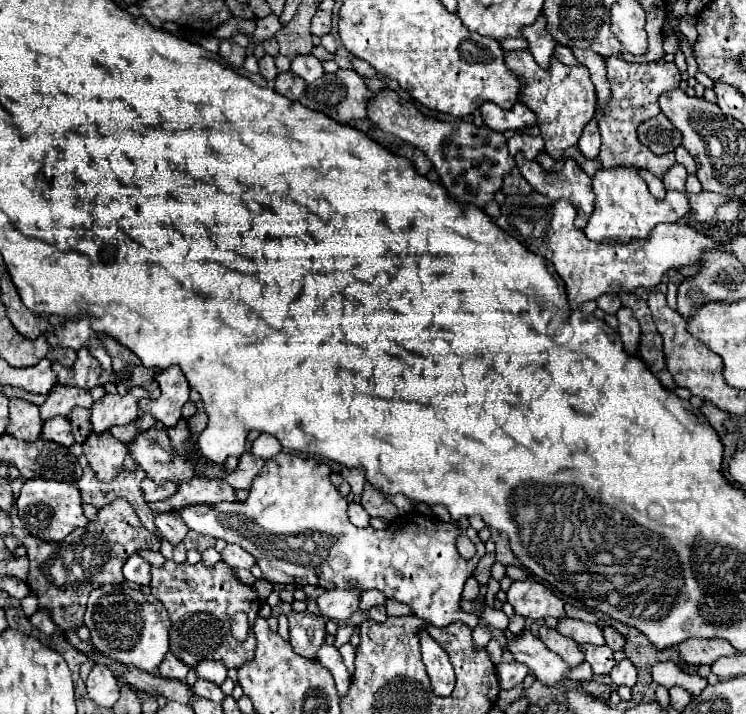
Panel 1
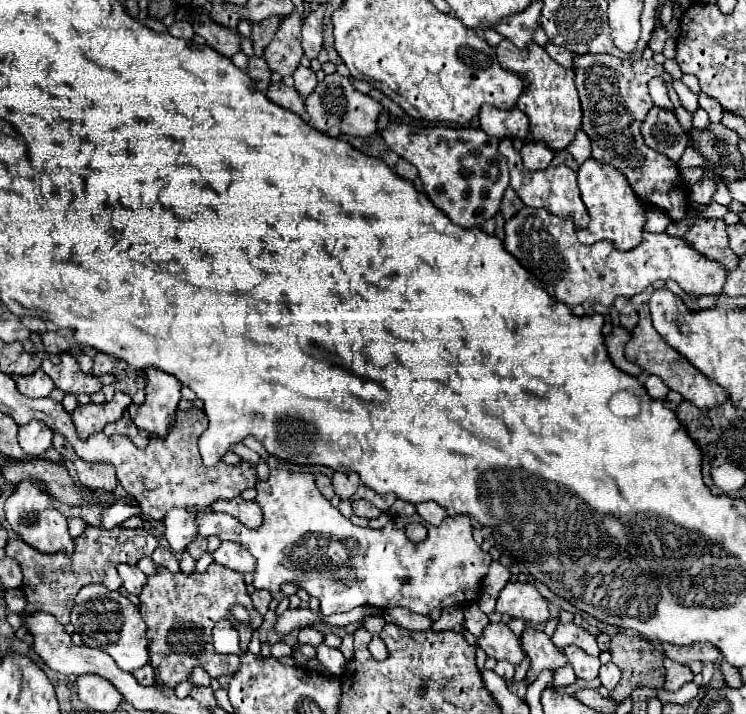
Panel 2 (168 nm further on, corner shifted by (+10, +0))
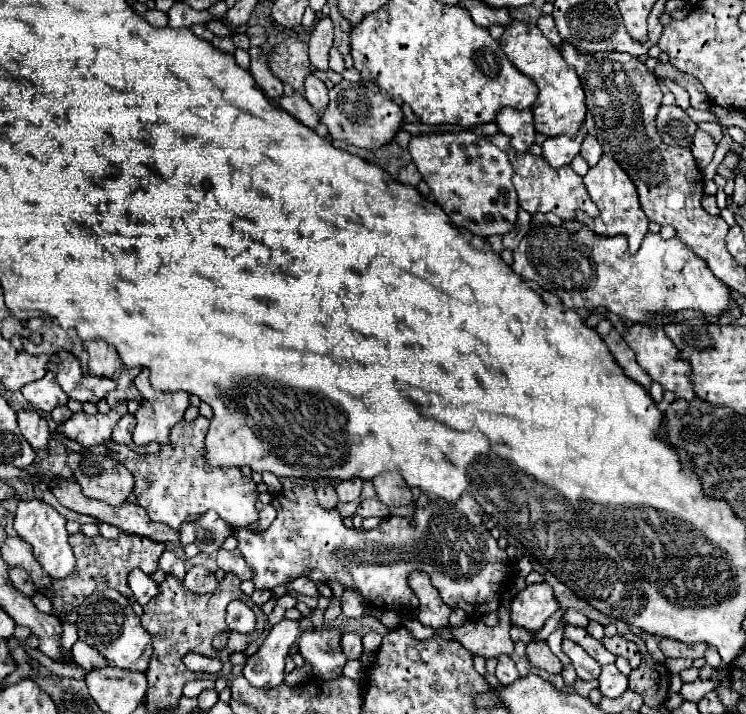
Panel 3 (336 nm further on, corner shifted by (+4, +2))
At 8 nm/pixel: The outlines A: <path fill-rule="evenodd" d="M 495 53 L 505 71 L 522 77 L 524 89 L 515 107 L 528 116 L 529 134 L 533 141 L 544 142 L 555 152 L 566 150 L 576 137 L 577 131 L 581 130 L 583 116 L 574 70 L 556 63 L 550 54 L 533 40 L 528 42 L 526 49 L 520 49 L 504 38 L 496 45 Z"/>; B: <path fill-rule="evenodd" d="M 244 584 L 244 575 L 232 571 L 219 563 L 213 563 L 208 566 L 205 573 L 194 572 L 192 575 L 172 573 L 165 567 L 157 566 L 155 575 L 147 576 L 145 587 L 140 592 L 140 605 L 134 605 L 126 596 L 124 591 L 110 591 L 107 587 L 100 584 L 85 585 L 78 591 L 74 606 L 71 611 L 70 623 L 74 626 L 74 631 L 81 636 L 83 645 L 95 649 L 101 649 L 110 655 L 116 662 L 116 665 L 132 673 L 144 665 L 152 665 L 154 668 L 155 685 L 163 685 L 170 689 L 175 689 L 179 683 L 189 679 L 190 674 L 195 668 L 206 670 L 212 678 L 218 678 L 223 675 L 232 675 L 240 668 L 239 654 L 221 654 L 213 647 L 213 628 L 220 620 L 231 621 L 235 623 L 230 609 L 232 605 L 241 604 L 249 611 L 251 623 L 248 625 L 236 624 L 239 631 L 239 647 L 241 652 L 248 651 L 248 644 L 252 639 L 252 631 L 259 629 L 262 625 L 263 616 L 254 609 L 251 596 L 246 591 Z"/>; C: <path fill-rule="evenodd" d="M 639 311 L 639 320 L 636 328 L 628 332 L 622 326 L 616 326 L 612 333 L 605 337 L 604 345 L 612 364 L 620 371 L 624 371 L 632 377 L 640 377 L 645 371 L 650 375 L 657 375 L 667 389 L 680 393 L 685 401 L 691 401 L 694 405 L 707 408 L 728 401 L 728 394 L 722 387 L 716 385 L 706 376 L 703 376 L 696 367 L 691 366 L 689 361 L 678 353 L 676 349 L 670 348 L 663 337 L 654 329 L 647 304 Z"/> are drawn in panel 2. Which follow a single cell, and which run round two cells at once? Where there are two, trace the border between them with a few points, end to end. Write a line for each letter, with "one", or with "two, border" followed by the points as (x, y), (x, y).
A: one
B: two, border (138, 606), (139, 615), (145, 624), (149, 663)
C: two, border (631, 332), (630, 337), (625, 342), (624, 354), (631, 362), (636, 363), (642, 371)

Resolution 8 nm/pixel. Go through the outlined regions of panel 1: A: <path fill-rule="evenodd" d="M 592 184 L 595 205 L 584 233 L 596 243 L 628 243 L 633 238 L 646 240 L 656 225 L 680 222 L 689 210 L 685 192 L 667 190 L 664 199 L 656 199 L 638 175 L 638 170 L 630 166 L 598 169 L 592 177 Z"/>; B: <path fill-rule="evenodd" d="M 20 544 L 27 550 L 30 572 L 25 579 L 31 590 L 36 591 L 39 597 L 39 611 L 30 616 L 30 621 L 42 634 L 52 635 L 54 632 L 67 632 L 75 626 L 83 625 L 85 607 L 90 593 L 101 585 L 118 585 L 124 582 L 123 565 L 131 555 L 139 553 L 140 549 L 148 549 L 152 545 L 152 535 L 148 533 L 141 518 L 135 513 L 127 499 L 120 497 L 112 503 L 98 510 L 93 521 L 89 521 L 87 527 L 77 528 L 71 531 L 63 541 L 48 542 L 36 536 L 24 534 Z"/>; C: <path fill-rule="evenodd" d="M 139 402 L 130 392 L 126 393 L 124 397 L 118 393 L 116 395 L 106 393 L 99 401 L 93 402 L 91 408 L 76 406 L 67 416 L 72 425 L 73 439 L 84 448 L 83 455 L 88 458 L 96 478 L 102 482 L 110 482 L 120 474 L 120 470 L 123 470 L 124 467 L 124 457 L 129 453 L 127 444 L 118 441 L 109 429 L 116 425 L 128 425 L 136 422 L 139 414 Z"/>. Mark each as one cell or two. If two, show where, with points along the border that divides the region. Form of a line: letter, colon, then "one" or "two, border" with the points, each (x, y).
A: one
B: two, border (39, 610), (47, 609), (49, 611), (58, 630)
C: two, border (91, 408), (90, 422), (92, 428), (98, 432), (108, 430)

